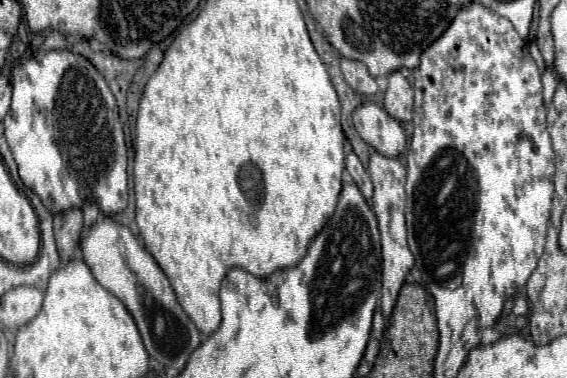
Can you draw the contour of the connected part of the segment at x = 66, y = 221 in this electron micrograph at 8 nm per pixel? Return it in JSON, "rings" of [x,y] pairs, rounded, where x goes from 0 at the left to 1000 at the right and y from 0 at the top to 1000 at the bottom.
{"rings":[[[129,548],[115,563],[97,569],[93,601],[97,601],[97,638],[101,638],[104,675],[115,690],[132,669],[132,659],[139,648],[139,627],[143,627],[143,611],[146,611],[143,553]]]}

